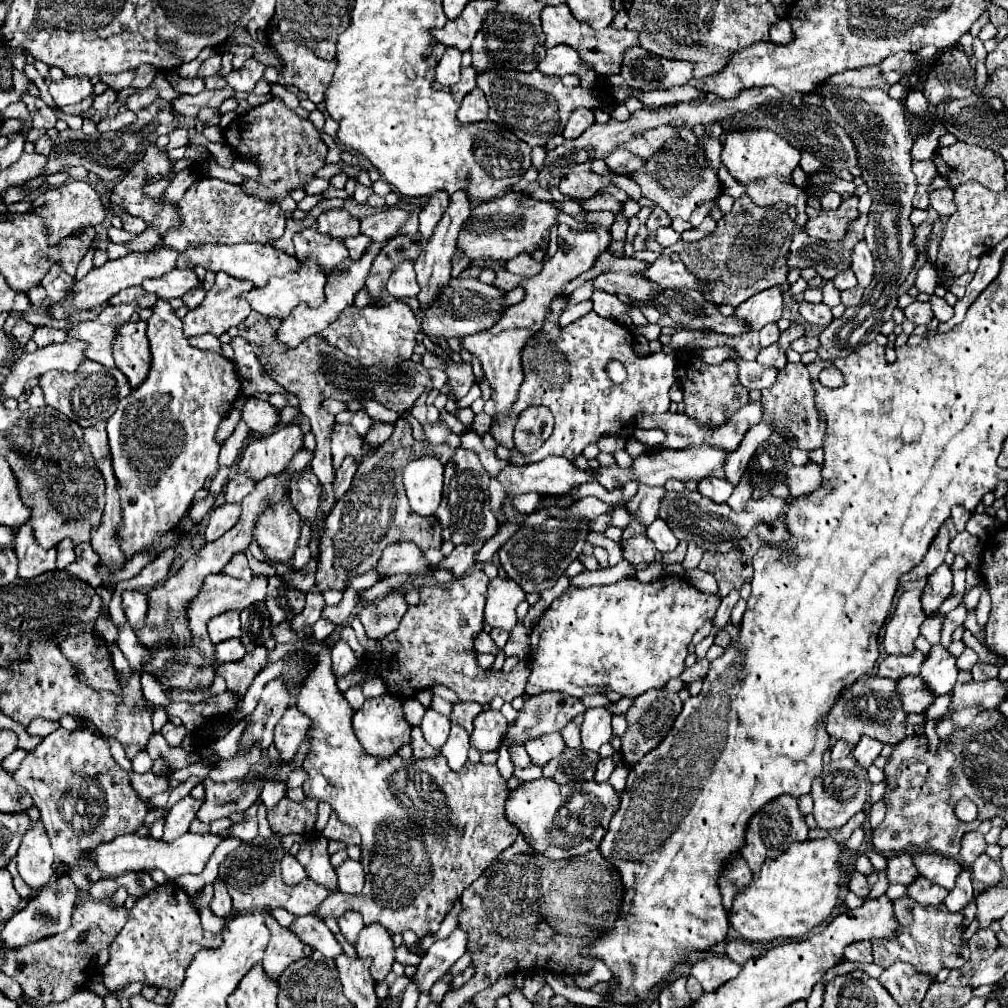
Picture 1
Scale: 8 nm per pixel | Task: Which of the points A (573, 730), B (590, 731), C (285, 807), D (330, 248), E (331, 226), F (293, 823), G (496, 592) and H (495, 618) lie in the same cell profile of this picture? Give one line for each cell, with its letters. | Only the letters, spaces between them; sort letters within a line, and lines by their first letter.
A
B
C F
D
E
G H

